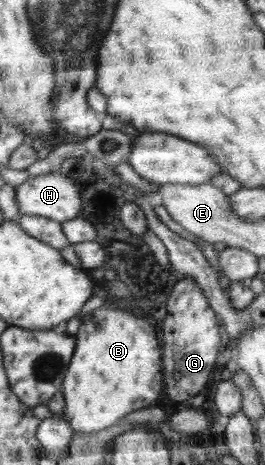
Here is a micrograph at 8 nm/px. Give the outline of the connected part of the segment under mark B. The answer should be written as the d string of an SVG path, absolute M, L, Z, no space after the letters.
M105 303L80 319L75 356L68 367L61 393L65 400L64 420L72 425L74 433L90 433L121 422L127 414L151 407L163 390L165 376L162 374L160 330L151 326L147 318L134 314L124 303L114 305L114 308Z

